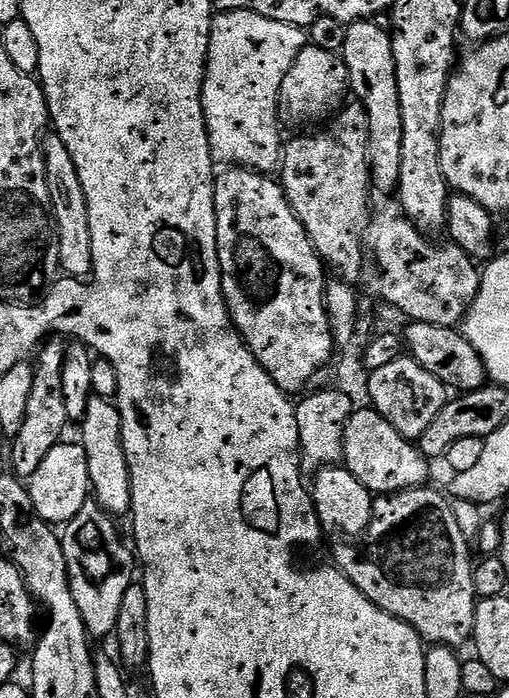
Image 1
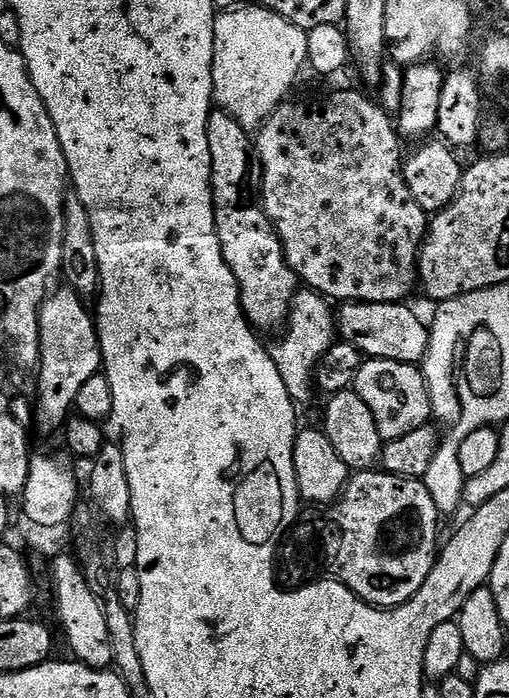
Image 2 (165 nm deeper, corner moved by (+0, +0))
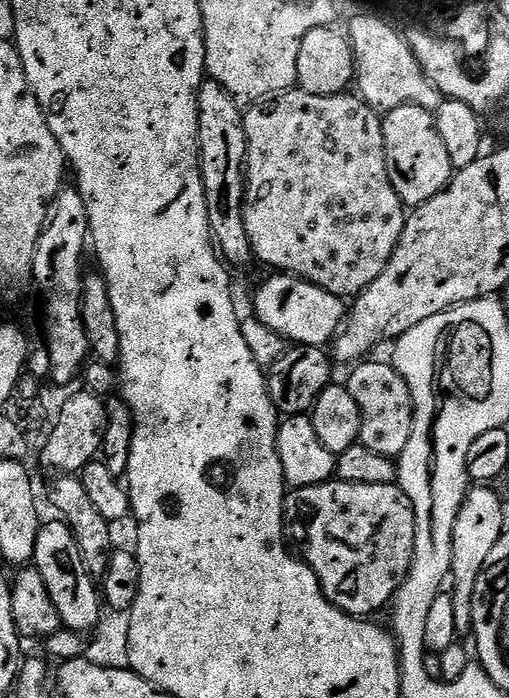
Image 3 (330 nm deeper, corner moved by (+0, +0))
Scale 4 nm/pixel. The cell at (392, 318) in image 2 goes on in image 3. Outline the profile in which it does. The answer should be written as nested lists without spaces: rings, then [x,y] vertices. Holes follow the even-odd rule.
[[[272,274],[256,292],[255,319],[293,345],[324,348],[335,341],[346,319],[346,304],[339,296],[322,290],[309,280],[291,274]]]

